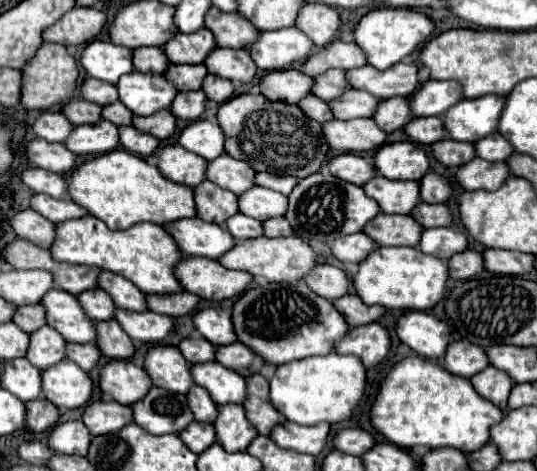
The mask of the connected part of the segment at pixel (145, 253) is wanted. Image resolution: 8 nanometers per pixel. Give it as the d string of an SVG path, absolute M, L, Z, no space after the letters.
M92 216L66 220L56 224L56 238L50 246L50 254L54 254L54 260L58 262L98 266L102 270L122 274L146 294L172 294L182 290L174 276L174 266L180 262L182 252L162 226L154 226L150 222L140 222L138 226L130 226L130 230L110 230L102 220Z

